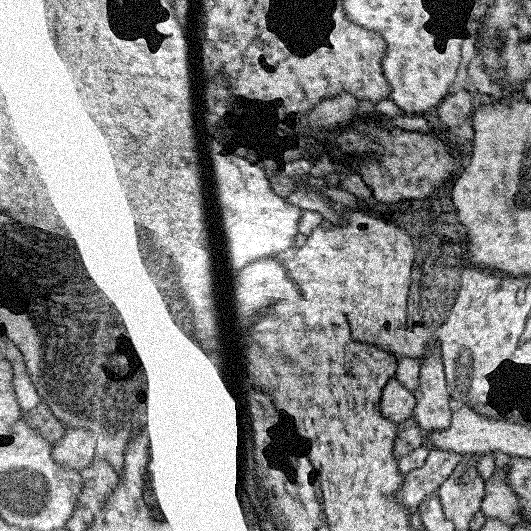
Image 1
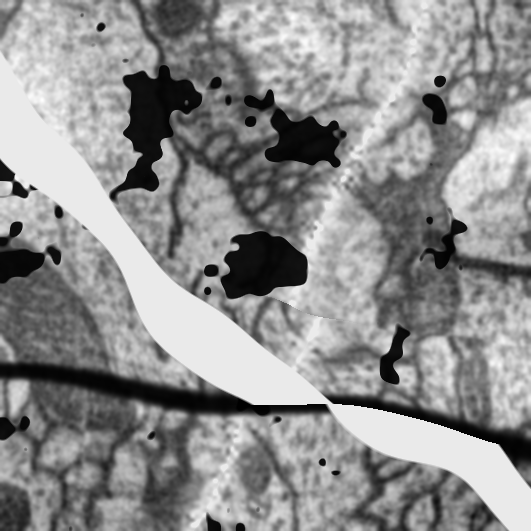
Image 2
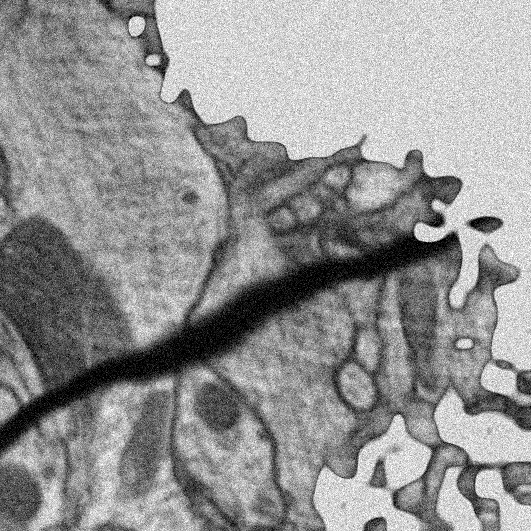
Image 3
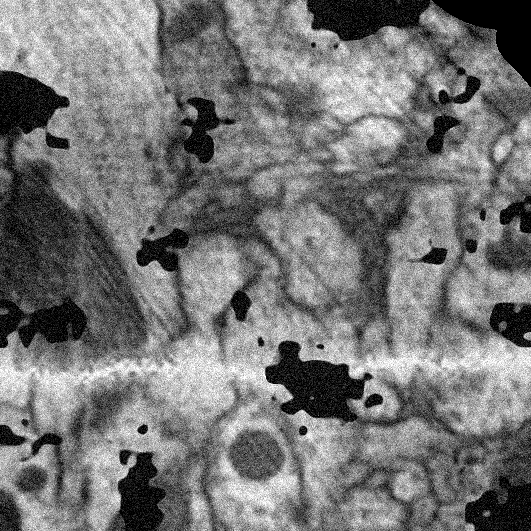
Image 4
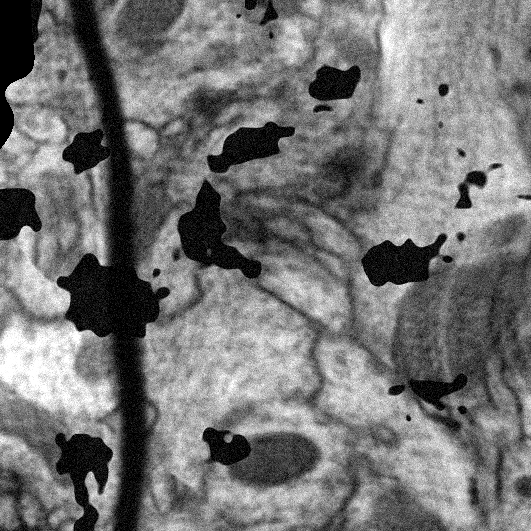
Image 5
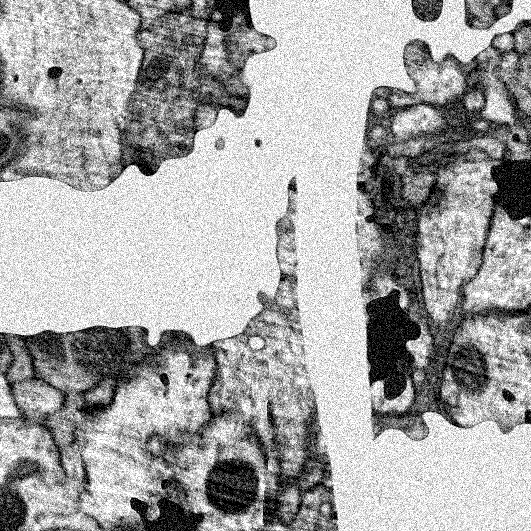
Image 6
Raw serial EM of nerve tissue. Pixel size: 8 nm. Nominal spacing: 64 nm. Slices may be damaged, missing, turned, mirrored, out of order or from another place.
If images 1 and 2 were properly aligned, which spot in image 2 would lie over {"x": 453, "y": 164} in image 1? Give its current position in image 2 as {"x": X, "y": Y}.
{"x": 447, "y": 155}

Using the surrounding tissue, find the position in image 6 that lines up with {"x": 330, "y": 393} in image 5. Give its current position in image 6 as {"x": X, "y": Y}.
{"x": 201, "y": 408}

